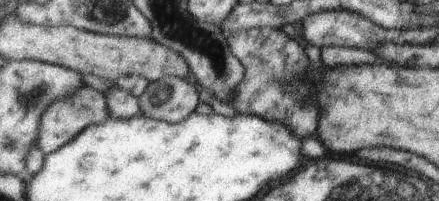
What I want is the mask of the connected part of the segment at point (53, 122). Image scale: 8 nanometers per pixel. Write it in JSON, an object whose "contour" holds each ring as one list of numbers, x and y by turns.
{"contour":[[84,86,71,98,55,102,45,114,42,115,42,130,37,141,37,147,49,155,58,149,64,148,78,135,81,135,89,126,113,118,108,104,108,97,99,93,91,86]]}

